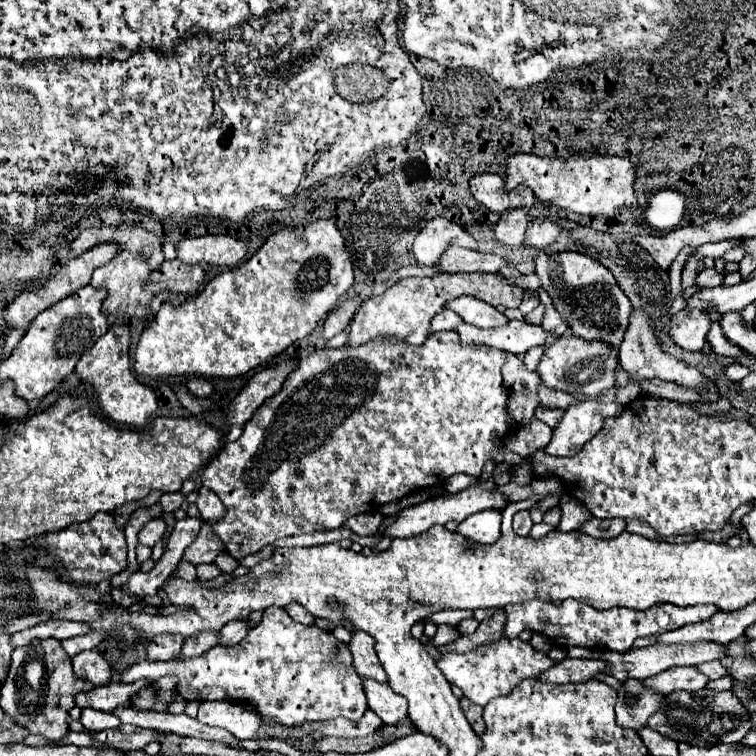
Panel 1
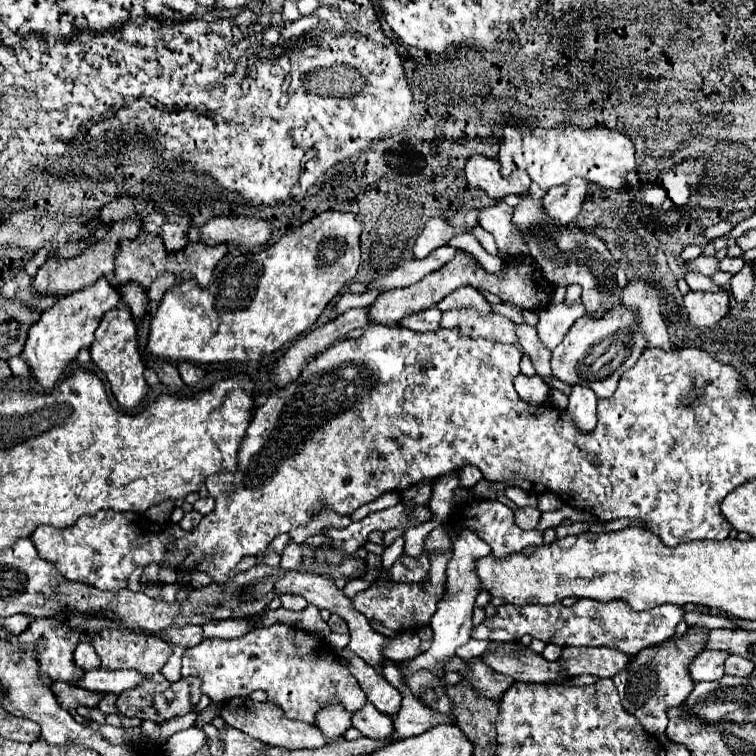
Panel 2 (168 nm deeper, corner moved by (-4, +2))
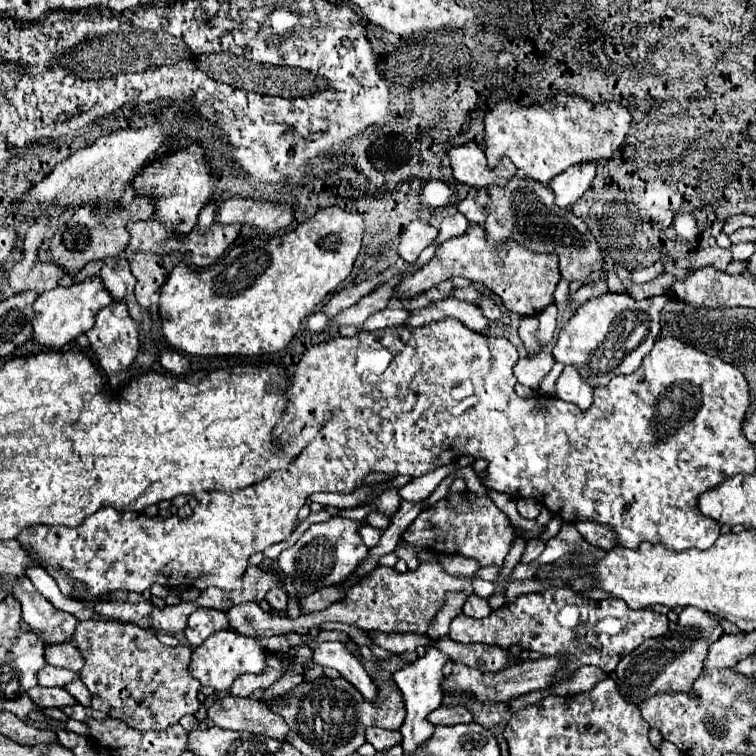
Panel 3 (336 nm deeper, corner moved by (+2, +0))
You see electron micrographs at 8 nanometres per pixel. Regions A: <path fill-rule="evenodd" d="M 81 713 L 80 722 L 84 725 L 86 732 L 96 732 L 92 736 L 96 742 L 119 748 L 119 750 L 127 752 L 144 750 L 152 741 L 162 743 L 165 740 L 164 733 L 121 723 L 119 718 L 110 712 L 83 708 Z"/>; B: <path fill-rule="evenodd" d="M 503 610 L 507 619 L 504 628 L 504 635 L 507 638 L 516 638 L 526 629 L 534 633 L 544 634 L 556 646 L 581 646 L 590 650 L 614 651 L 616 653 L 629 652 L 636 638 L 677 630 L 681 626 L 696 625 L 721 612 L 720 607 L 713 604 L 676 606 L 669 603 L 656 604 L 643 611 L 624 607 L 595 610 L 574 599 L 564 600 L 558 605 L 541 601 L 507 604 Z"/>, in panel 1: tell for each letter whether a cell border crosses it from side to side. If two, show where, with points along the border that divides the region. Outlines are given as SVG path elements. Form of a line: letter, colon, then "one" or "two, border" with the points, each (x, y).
A: two, border (121, 723), (114, 728), (96, 732)
B: one

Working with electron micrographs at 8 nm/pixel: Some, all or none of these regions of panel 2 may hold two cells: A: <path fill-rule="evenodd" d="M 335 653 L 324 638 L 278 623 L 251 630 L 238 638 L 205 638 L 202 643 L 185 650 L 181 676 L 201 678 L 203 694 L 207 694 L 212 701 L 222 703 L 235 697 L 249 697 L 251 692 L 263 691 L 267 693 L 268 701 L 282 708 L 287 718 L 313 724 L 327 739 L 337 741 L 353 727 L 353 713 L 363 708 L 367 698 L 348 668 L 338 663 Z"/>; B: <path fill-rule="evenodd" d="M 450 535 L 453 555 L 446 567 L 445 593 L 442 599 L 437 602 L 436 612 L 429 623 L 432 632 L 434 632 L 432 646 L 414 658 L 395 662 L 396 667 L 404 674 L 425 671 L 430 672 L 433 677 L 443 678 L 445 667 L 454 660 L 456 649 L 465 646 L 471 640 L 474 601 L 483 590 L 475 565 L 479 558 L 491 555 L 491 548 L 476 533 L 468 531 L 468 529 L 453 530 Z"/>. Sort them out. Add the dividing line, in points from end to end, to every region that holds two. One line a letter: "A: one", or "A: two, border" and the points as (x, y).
A: two, border (352, 713), (338, 699), (332, 698), (315, 712), (313, 723)
B: one

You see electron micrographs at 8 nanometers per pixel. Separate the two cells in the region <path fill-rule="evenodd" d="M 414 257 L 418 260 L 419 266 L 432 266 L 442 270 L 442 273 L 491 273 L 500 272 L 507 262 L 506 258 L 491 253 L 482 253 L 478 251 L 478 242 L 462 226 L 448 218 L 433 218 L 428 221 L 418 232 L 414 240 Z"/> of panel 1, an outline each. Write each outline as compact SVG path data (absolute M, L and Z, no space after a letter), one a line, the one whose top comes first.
M433 218L418 232L412 252L419 266L434 267L453 245L478 251L478 242L464 227L448 218Z
M449 246L443 258L435 264L442 273L491 273L500 272L505 264L509 262L502 256L491 253L467 250L461 246Z

